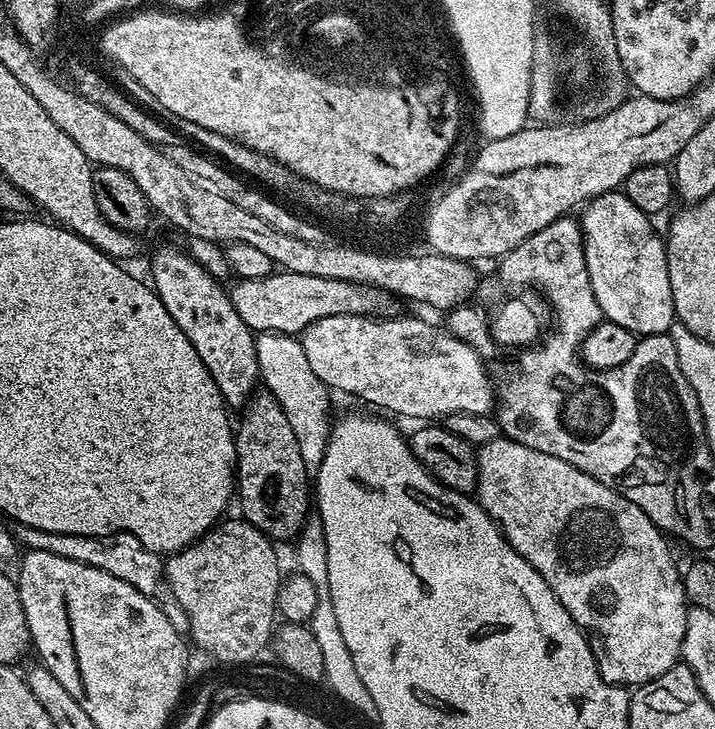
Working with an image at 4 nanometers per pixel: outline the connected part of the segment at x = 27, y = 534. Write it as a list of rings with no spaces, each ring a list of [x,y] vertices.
[[[20,526],[15,529],[14,536],[25,549],[46,550],[50,554],[58,554],[58,558],[70,558],[74,562],[82,562],[86,566],[106,570],[106,574],[114,574],[114,578],[122,578],[122,582],[130,582],[134,590],[151,596],[152,601],[162,610],[162,614],[170,618],[170,626],[174,626],[174,630],[178,630],[181,634],[187,633],[186,612],[182,610],[182,606],[178,606],[178,598],[174,598],[172,587],[164,579],[165,561],[157,553],[146,550],[146,546],[142,546],[142,542],[134,538],[134,534],[113,532],[110,536],[83,536],[82,534],[56,534]]]

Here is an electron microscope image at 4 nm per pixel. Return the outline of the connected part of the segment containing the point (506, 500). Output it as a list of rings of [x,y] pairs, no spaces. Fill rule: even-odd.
[[[507,438],[491,440],[479,445],[476,452],[476,465],[478,466],[478,478],[476,479],[475,499],[483,508],[484,513],[490,519],[496,521],[500,531],[510,542],[510,546],[514,546],[516,553],[522,558],[526,558],[526,562],[530,562],[530,566],[534,566],[534,570],[538,570],[538,574],[542,574],[542,578],[546,578],[550,590],[554,590],[558,602],[562,602],[562,606],[566,606],[570,618],[574,618],[576,625],[583,628],[585,633],[590,634],[591,639],[598,645],[598,663],[601,678],[608,684],[639,686],[650,683],[651,680],[666,674],[666,670],[674,667],[681,659],[689,605],[686,603],[681,569],[679,567],[676,569],[676,564],[672,561],[672,552],[668,549],[667,542],[664,541],[667,540],[665,533],[660,531],[656,522],[648,517],[627,495],[617,492],[615,488],[608,488],[594,478],[590,478],[590,474],[562,462],[562,458],[554,458],[550,454],[530,450],[530,446],[522,446],[518,442]]]

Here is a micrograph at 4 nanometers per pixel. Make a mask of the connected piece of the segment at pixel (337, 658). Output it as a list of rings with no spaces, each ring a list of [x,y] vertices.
[[[312,518],[300,528],[295,537],[296,543],[296,564],[299,575],[310,578],[314,582],[318,598],[316,609],[310,621],[310,627],[314,639],[322,650],[322,659],[327,664],[328,677],[332,685],[341,696],[347,697],[353,704],[360,705],[364,712],[372,712],[372,700],[369,700],[368,693],[364,691],[366,685],[360,684],[357,680],[356,671],[353,671],[352,661],[349,660],[350,650],[346,647],[346,641],[342,638],[342,630],[338,626],[338,617],[334,614],[332,601],[328,599],[328,575],[326,574],[326,538],[324,528],[320,525],[319,519]]]

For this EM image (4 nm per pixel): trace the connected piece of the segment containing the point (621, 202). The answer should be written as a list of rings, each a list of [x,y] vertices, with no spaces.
[[[620,190],[588,201],[583,212],[586,270],[603,319],[626,327],[640,338],[665,335],[677,323],[674,294],[670,290],[668,249],[661,233],[659,236],[648,221],[649,213],[638,210]]]

